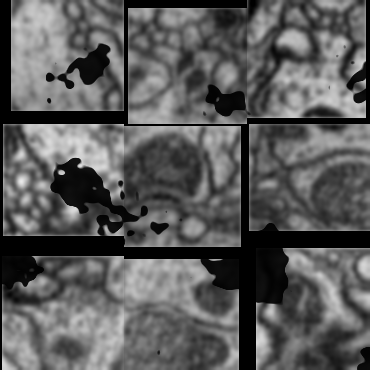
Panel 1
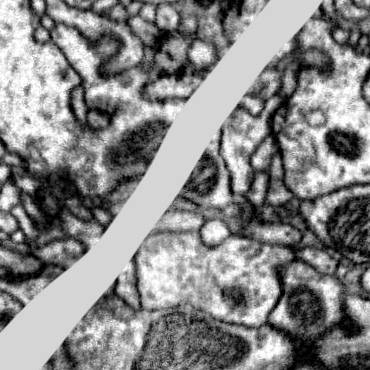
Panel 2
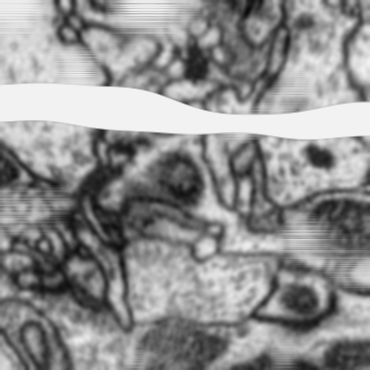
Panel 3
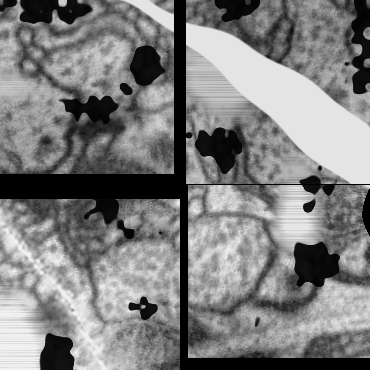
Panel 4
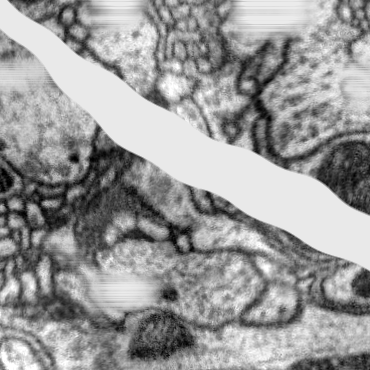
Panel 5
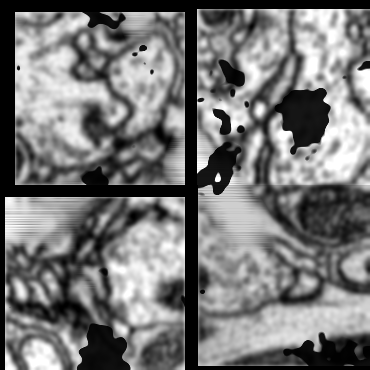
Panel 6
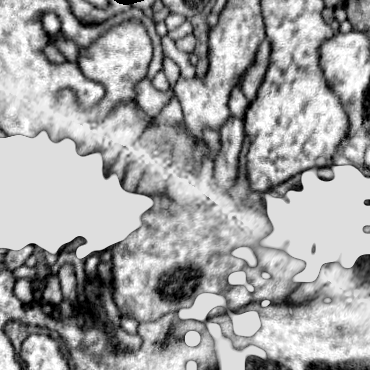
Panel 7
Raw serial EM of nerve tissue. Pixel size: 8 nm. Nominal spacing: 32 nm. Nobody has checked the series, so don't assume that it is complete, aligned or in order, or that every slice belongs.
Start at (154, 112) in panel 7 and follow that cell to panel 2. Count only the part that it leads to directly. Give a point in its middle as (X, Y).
(181, 86)

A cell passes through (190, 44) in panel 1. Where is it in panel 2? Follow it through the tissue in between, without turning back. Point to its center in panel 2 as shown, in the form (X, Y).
(168, 18)

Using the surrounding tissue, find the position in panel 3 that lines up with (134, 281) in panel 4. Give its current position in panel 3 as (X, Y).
(160, 279)

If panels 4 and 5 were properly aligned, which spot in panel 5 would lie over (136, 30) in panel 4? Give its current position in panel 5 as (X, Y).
(159, 21)

